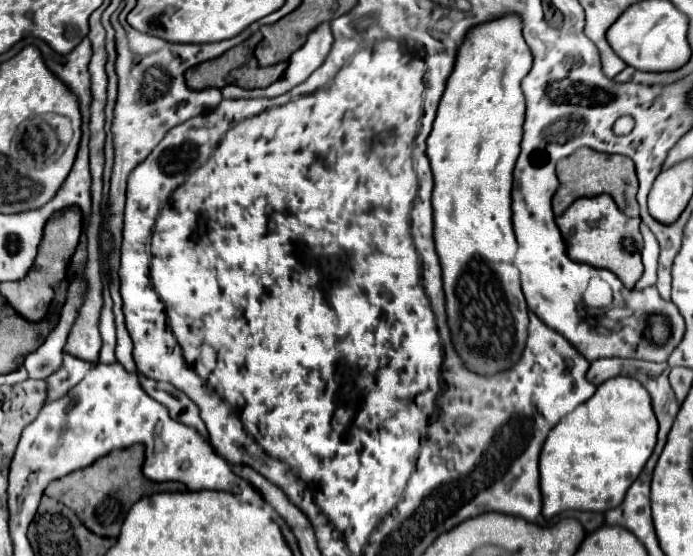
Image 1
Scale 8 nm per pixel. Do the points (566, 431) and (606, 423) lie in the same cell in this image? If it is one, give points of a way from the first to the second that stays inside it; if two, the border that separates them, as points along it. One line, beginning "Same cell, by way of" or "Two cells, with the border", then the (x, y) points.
Same cell, by way of (594, 431)

